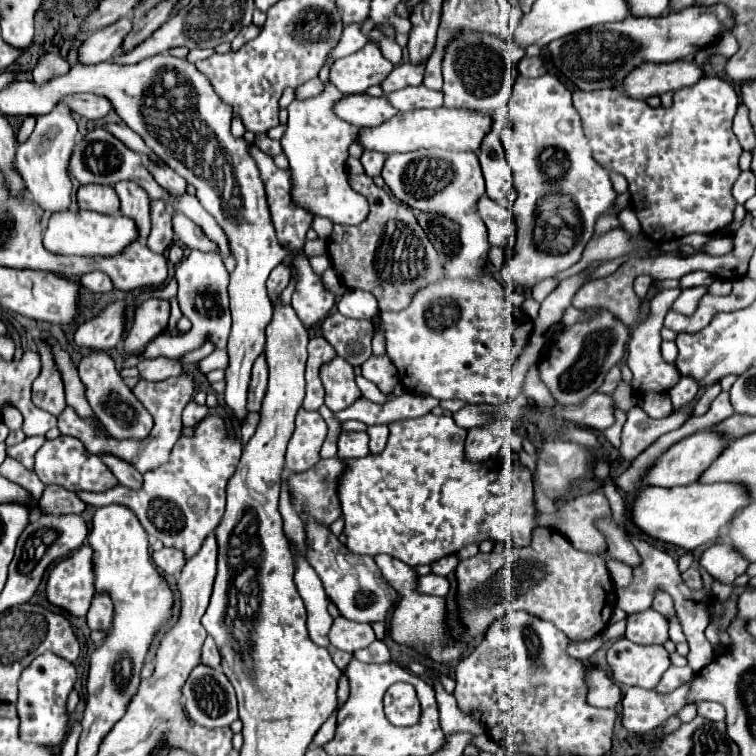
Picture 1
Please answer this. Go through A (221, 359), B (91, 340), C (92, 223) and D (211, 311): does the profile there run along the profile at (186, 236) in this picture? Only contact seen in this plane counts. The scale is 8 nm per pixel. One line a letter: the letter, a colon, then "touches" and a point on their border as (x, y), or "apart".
A: apart
B: apart
C: apart
D: touches (206, 250)

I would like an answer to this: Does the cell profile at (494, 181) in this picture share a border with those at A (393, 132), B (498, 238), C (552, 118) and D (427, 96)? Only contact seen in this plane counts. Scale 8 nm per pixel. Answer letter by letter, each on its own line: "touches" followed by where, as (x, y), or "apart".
A: touches (480, 144)
B: touches (496, 201)
C: touches (507, 162)
D: apart

